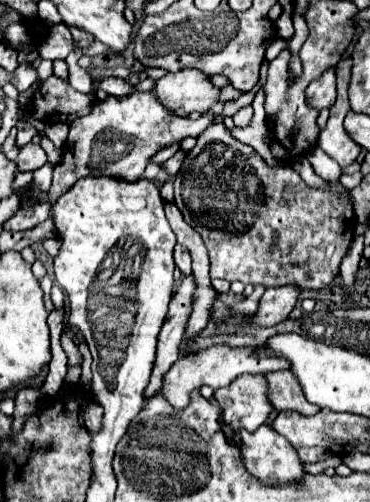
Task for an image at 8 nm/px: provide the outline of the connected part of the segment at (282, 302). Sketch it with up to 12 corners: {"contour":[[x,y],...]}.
{"contour":[[298,286],[266,288],[254,320],[262,326],[286,320]]}

